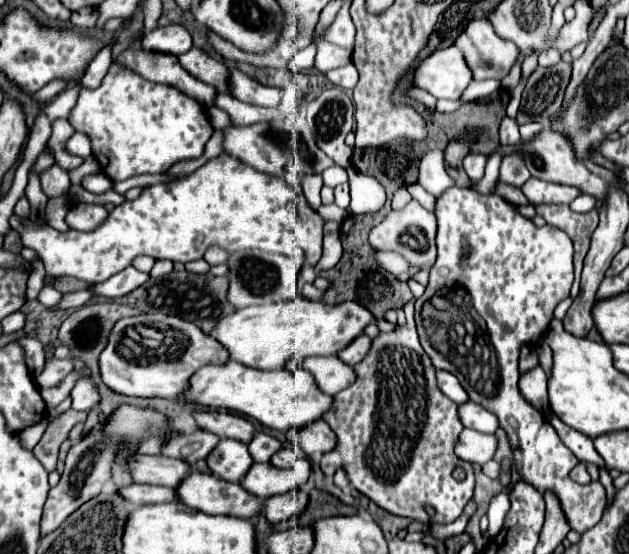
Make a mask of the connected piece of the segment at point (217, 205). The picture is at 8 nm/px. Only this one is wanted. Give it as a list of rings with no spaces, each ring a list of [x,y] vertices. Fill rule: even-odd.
[[[221,153],[209,159],[203,167],[191,173],[183,181],[175,181],[173,185],[153,185],[147,187],[139,199],[123,203],[115,207],[107,223],[101,223],[95,231],[81,233],[81,231],[55,231],[49,225],[35,225],[29,219],[21,219],[13,215],[9,219],[11,227],[21,235],[25,247],[31,247],[43,259],[47,275],[69,275],[83,279],[87,283],[101,283],[115,273],[123,271],[131,265],[131,261],[139,255],[149,255],[153,259],[167,259],[167,261],[197,261],[203,259],[205,251],[213,245],[225,251],[241,251],[241,249],[261,249],[271,253],[285,253],[285,241],[297,245],[305,251],[305,257],[311,265],[315,265],[321,257],[321,239],[323,239],[323,219],[309,207],[303,199],[303,191],[299,187],[291,187],[285,179],[261,173],[257,169],[249,169],[243,161],[235,159],[233,155]]]

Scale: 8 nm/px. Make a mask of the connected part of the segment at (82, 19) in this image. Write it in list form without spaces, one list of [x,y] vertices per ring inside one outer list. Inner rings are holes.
[[[95,7],[75,11],[71,17],[71,25],[77,29],[93,29],[95,21],[97,21],[97,9]]]

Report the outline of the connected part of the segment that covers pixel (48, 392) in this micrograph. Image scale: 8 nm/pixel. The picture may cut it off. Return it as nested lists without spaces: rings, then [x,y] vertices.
[[[85,367],[81,373],[71,371],[59,387],[53,387],[53,389],[41,389],[41,397],[45,399],[46,407],[48,409],[55,408],[61,401],[63,401],[63,399],[67,399],[67,397],[69,397],[69,391],[71,391],[73,385],[75,385],[75,381],[77,381],[79,377],[83,377],[83,375],[89,375],[89,369],[87,369],[87,367]]]

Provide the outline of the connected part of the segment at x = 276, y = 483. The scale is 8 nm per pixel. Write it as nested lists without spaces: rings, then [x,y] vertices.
[[[299,457],[297,463],[289,469],[277,469],[271,463],[255,463],[249,473],[243,477],[241,485],[259,497],[273,497],[279,493],[299,489],[307,483],[311,475],[311,465],[305,457]]]

